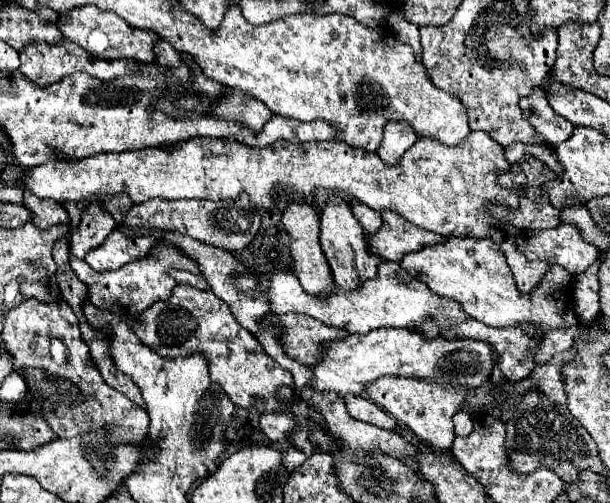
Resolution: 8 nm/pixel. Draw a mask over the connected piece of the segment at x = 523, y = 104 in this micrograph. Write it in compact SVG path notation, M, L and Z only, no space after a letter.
M538 87L530 97L520 99L520 109L524 117L532 123L532 127L538 131L540 139L546 141L546 145L556 147L572 135L574 125L566 121L562 115L554 113L554 109L550 109L544 89Z

